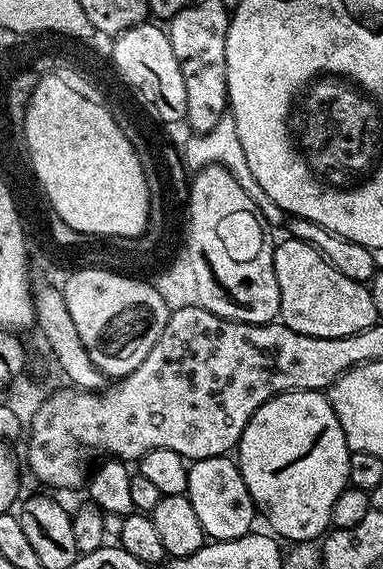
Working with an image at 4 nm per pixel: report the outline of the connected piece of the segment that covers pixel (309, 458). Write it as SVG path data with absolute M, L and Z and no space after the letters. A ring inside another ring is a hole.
M285 391L283 395L277 395L268 400L264 405L260 405L260 409L256 409L256 413L248 421L248 425L244 429L244 433L240 437L236 448L236 462L238 468L242 471L244 477L244 485L248 485L248 493L252 497L257 514L266 518L266 523L271 532L275 536L281 537L283 540L290 539L294 543L302 543L306 540L317 540L319 537L327 534L328 528L331 526L330 518L332 517L332 505L336 505L336 497L340 497L340 493L346 490L350 478L348 477L348 461L350 460L351 449L346 444L346 434L340 425L340 421L336 417L336 413L332 409L329 398L321 391Z

